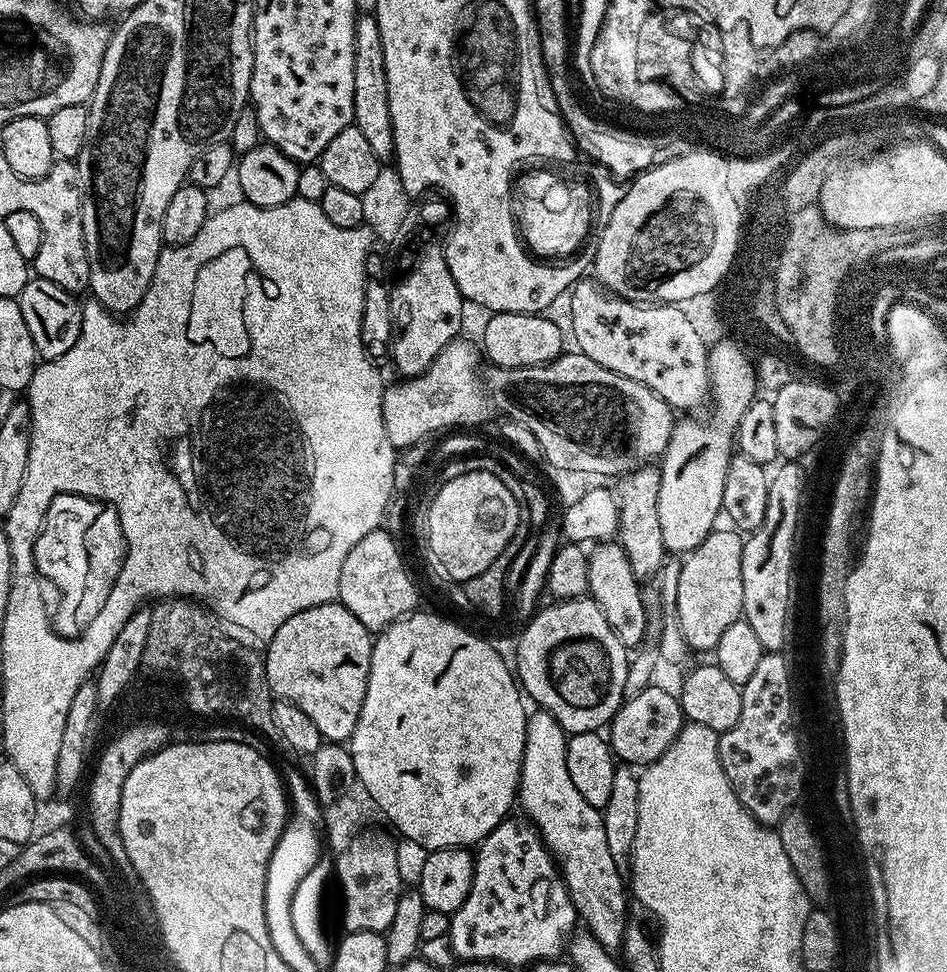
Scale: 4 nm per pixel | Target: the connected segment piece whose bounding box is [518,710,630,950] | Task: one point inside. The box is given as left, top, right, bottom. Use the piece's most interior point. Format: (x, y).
(573, 831)

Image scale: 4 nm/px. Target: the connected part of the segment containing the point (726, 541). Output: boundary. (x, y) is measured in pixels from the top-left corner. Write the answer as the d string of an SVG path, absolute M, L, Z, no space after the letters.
M717 527L694 551L683 557L678 583L678 622L685 642L692 650L697 648L700 652L711 653L718 638L722 638L722 630L742 616L742 550L745 537L739 531L728 528Z

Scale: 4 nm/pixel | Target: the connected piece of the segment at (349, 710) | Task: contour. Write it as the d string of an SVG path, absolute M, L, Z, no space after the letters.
M339 602L314 606L310 610L302 610L298 614L294 614L294 618L286 618L286 622L282 622L282 626L278 626L274 638L267 641L266 644L264 665L266 666L268 684L272 687L273 697L287 701L297 707L302 714L306 714L311 722L314 722L325 741L347 742L351 740L354 734L354 726L358 726L358 714L362 710L362 702L366 698L366 682L370 678L370 654L372 653L373 639L373 633L369 632L366 626L362 626L362 622L358 622L358 618L354 618L354 614L350 614L350 610L346 610L344 605Z

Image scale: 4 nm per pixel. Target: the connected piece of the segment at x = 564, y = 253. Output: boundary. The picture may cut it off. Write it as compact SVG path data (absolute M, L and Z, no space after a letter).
M536 172L517 179L516 194L519 209L520 206L522 208L522 238L533 255L546 260L558 260L573 255L579 249L578 244L585 238L590 226L590 214L594 212L593 207L592 210L590 208L590 192L584 185L562 180L550 172Z

